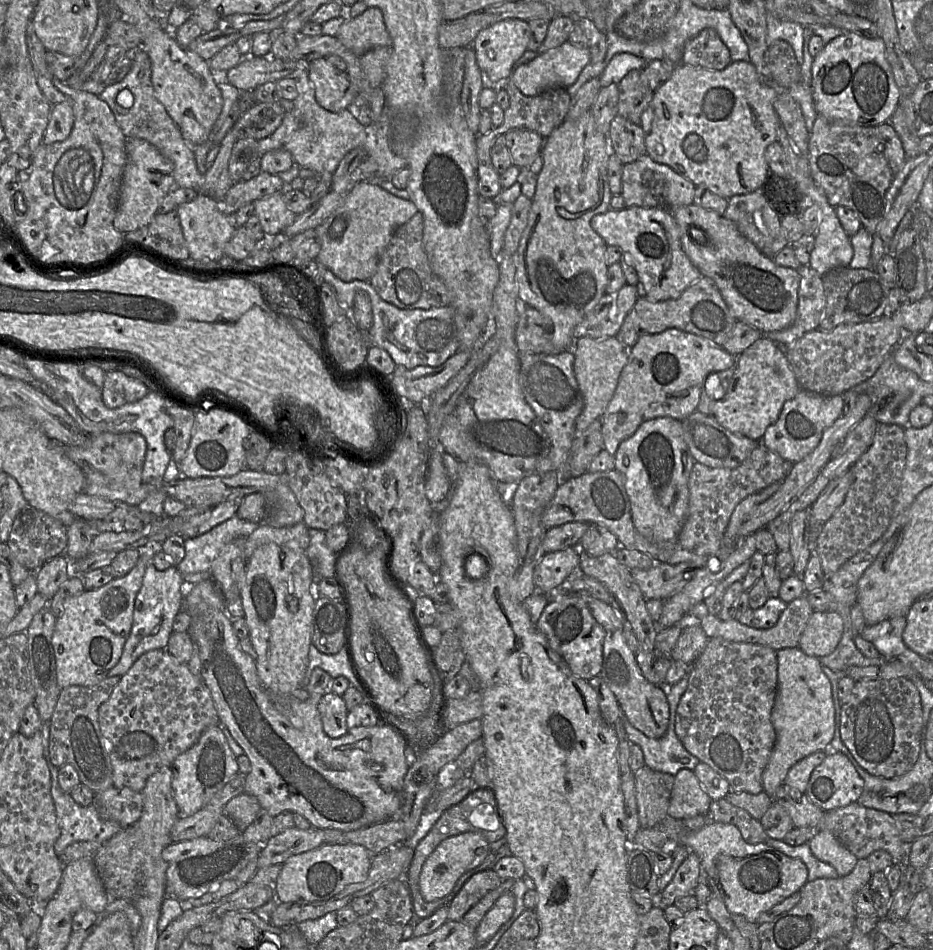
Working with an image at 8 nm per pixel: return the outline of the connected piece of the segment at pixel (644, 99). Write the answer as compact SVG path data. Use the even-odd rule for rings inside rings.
M632 70L618 85L618 114L636 125L641 124L641 116L653 99L654 91L641 80L641 70Z

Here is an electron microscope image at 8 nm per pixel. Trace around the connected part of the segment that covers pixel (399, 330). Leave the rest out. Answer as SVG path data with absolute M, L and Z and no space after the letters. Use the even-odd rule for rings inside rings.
M332 271L323 273L325 282L335 289L337 300L350 312L358 290L367 292L372 306L373 323L369 330L371 343L385 349L398 366L407 369L423 366L440 366L459 351L459 342L451 305L430 309L401 309L383 300L369 281L344 282Z

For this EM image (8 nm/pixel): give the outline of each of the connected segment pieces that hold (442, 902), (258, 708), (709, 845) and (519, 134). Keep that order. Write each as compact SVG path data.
M490 787L480 790L468 797L465 797L460 803L443 811L433 823L432 821L428 822L426 820L423 822L423 824L421 824L421 833L418 836L418 840L414 844L414 856L412 862L405 876L403 877L411 895L413 912L419 919L424 919L431 916L440 907L448 907L452 899L457 895L462 886L471 876L489 868L489 865L491 864L490 860L485 859L478 867L463 874L456 882L453 890L441 899L433 902L426 902L421 896L419 890L419 876L421 869L429 855L443 840L465 832L481 833L489 843L506 836L505 827L503 826L501 820L498 821L496 813L494 813L492 810L490 795L494 795L493 790Z
M184 596L182 610L191 617L187 632L199 650L200 678L210 691L220 724L228 728L250 761L244 793L255 796L261 809L272 817L281 812L298 813L319 829L349 832L398 814L410 756L415 756L412 741L382 719L376 726L351 728L339 738L330 738L323 730L317 708L322 696L311 695L306 701L300 701L290 695L271 694L258 677L255 660L241 650L240 639L225 609L217 610L203 602L189 605Z
M667 816L658 825L662 826L662 829L667 834L669 841L672 845L684 846L687 849L689 849L690 852L694 852L700 857L701 869L704 870L709 875L709 877L712 879L712 881L713 881L714 885L716 886L721 898L723 899L725 906L726 906L727 910L729 911L729 913L742 915L749 922L756 923L757 918L761 912L768 910L769 908L771 908L772 906L783 901L784 899L791 896L795 892L800 891L801 888L808 881L808 879L807 879L808 878L807 867L799 858L788 857L785 854L783 854L782 852L776 850L775 848L768 846L765 843L748 844L747 842L744 841L744 839L741 836L740 831L734 825L725 824L725 823L718 823L718 822L714 822L714 821L708 821L701 829L699 829L697 831L692 831L684 825L683 820L674 819L674 818L671 818L670 816Z
M514 129L505 135L512 164L520 169L529 167L537 155L541 155L545 139L538 133L527 129Z

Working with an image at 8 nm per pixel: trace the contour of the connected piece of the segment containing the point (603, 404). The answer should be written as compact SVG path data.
M617 336L604 339L583 337L575 343L574 373L584 396L584 408L576 419L577 433L585 431L589 425L606 412L617 389L621 373L628 362L629 351Z

